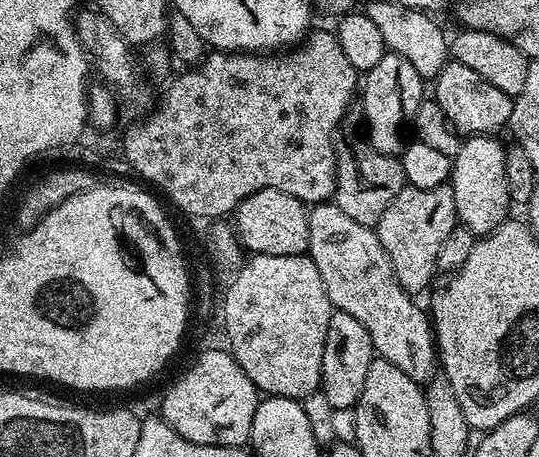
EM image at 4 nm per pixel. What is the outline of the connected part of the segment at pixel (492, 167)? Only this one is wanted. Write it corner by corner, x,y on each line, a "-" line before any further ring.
496,135
470,136
462,139
459,154
453,157
453,175
451,187
455,194
455,210
460,223
466,224
474,237
480,238
489,235
496,230
510,215
511,201
507,190
507,174
505,173
505,149
504,143
497,141

